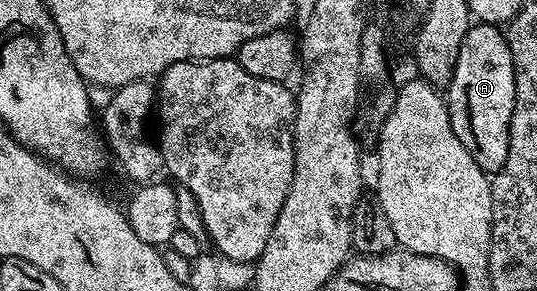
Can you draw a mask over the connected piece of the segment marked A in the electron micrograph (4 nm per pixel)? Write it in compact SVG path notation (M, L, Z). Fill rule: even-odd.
M484 23L470 24L467 35L459 47L459 59L455 59L453 78L447 84L447 104L449 118L459 143L467 147L467 152L475 163L487 174L496 175L507 163L509 150L509 124L515 107L515 67L511 59L511 47L508 36L498 26Z

